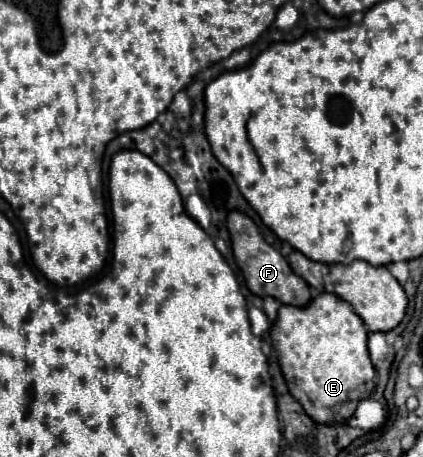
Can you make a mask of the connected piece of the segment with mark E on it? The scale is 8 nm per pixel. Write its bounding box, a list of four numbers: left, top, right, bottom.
[269,294,375,424]

